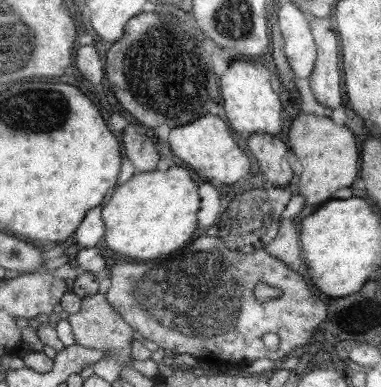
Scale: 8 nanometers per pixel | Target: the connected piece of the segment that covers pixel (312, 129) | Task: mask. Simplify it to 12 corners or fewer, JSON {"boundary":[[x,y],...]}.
{"boundary":[[300,112],[289,131],[307,206],[358,176],[350,128]]}

